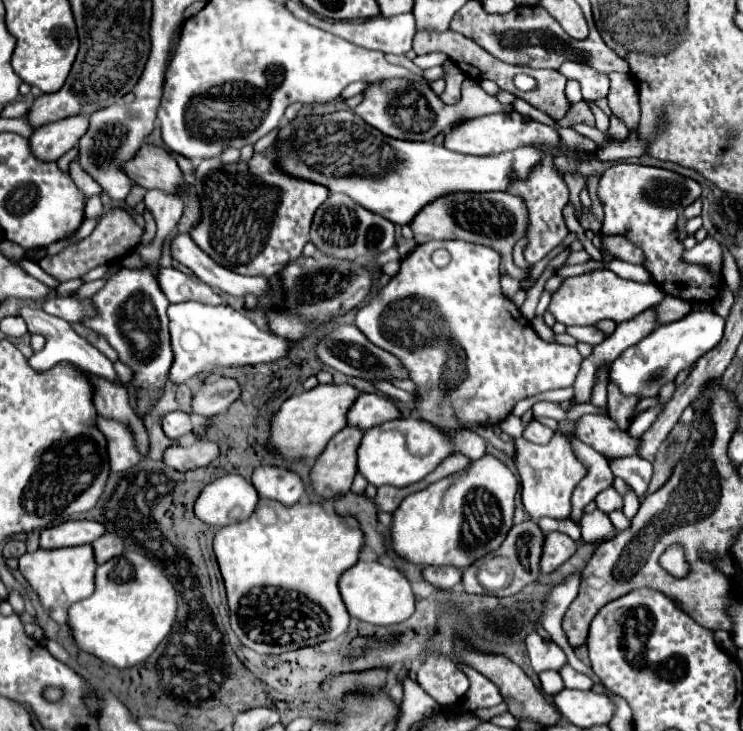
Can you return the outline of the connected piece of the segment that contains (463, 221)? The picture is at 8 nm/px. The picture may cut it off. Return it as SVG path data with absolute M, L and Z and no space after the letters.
M485 192L485 194L451 194L427 204L411 222L415 240L419 244L431 240L465 240L483 244L501 254L501 272L513 278L523 278L521 268L513 264L511 250L527 234L527 206L521 198L509 192Z

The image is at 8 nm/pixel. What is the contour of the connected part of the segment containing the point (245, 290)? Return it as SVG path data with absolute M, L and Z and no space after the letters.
M189 234L173 236L171 256L175 262L187 266L199 280L203 280L217 292L231 294L231 296L245 296L245 294L253 294L257 298L267 296L267 288L269 288L267 278L243 276L219 266L191 240Z

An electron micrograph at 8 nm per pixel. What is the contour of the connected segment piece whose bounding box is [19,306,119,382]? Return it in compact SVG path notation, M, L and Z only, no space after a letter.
M21 306L21 308L19 308L19 316L27 322L31 334L41 334L41 336L45 336L45 340L47 340L45 348L29 358L29 364L31 364L37 372L45 372L45 370L53 368L55 364L59 364L61 360L71 360L71 364L75 364L75 366L79 366L79 368L83 368L83 370L87 370L87 372L93 372L93 374L103 376L103 378L107 378L107 380L119 382L119 378L117 378L117 374L115 374L115 370L113 370L113 362L107 360L107 358L105 358L97 348L93 348L87 340L83 340L81 336L77 336L77 334L73 332L73 328L69 326L69 322L65 322L65 320L61 320L61 318L57 318L57 316L45 314L45 312L39 310L39 308L29 308L29 306Z

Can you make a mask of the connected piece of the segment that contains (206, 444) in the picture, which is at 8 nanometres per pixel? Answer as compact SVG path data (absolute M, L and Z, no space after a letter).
M199 440L195 446L171 446L165 450L165 464L179 470L197 470L209 466L219 456L219 444L209 440Z

